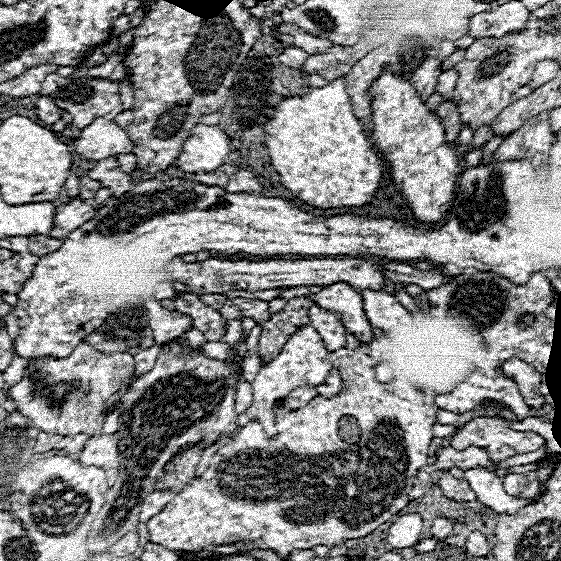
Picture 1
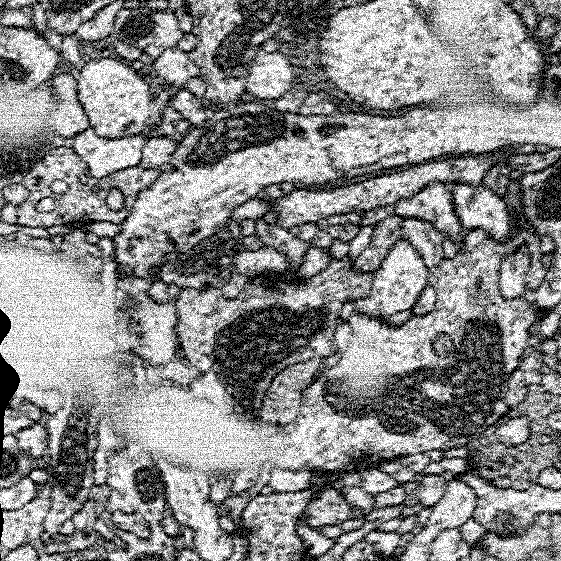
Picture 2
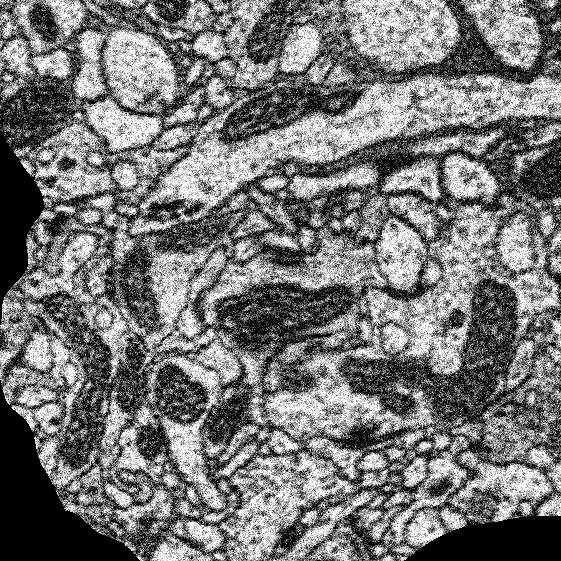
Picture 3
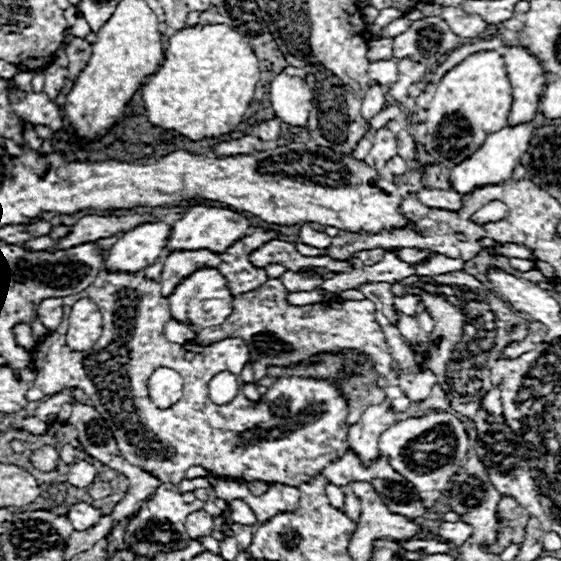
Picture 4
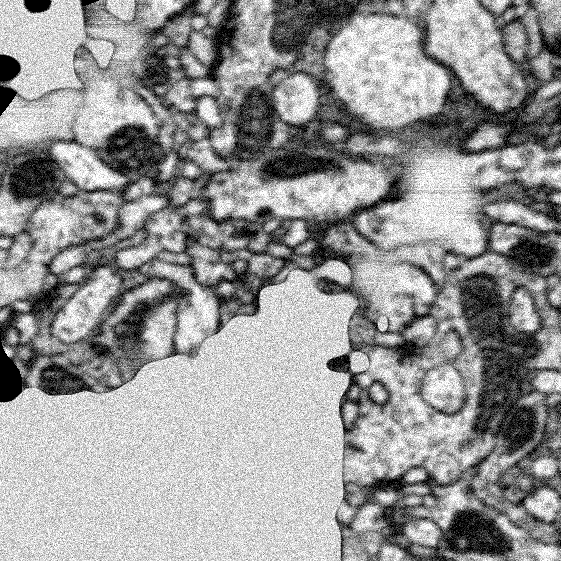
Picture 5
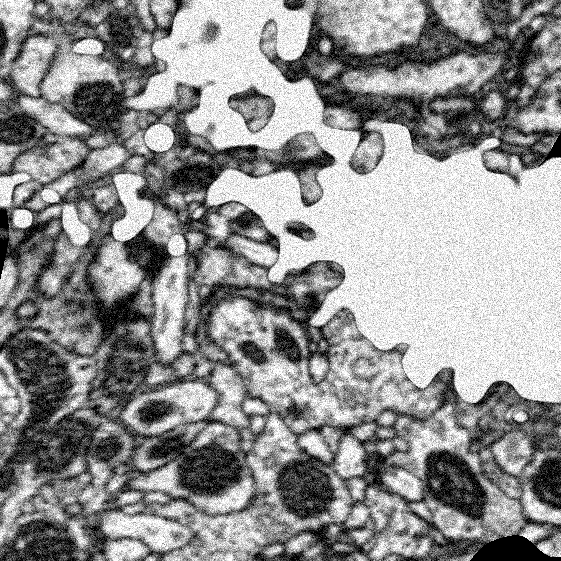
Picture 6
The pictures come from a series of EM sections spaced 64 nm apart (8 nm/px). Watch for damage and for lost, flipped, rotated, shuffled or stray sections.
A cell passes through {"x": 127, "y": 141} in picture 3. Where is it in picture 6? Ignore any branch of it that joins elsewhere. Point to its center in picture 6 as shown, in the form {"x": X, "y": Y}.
{"x": 53, "y": 116}

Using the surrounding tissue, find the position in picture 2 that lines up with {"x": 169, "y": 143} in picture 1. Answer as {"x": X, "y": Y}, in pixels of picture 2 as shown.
{"x": 234, "y": 71}

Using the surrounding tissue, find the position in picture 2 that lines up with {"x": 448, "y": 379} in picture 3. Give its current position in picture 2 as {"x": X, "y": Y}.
{"x": 439, "y": 401}

